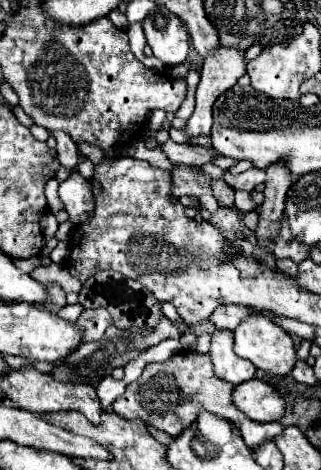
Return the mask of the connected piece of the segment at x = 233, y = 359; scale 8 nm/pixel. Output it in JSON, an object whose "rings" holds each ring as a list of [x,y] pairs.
{"rings":[[[217,331],[211,339],[211,349],[209,349],[215,375],[231,385],[241,385],[249,379],[255,377],[257,369],[247,363],[247,359],[241,359],[233,351],[233,333],[231,331]]]}

